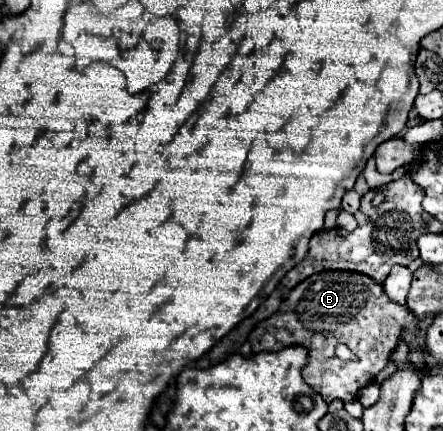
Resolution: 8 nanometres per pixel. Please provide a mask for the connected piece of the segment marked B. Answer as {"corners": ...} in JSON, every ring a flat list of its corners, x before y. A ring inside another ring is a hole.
{"corners":[[326,271,296,285,282,301,280,309,252,329,248,341,254,355,264,351,276,353,294,345,304,347,308,351,308,363,302,369,302,379,330,403,334,399,356,399,358,391,386,367,400,339,410,343,416,331,418,319,408,309,392,303,388,295,384,295,380,283,350,271],[338,343,348,345,348,349,358,355,358,361,338,359,334,355]]}

